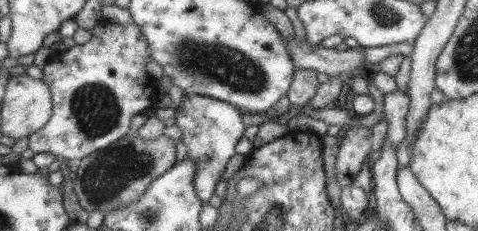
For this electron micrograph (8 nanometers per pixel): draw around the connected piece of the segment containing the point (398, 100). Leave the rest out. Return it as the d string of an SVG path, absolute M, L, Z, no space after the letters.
M400 91L385 93L382 101L382 112L387 121L387 141L393 146L405 139L405 116L409 109L409 96Z

